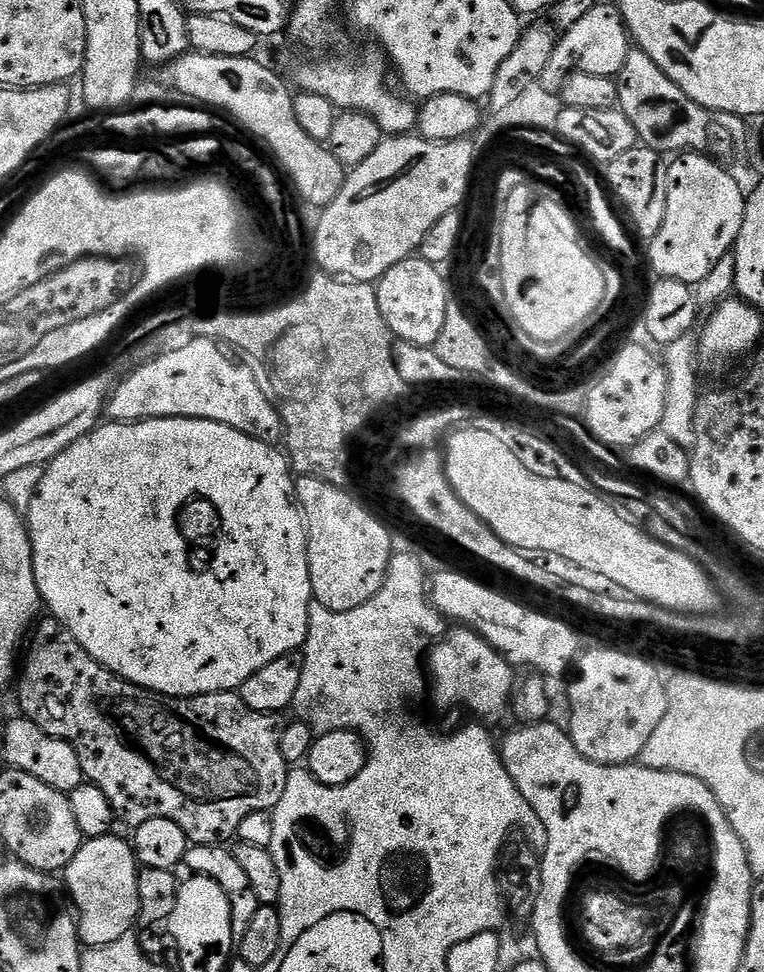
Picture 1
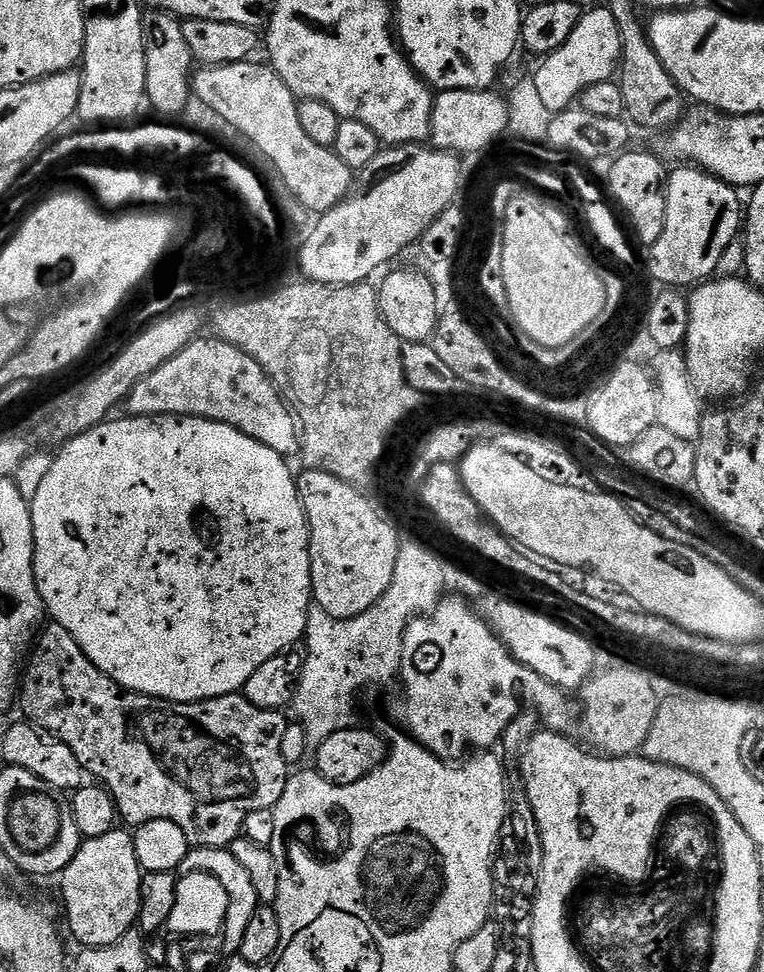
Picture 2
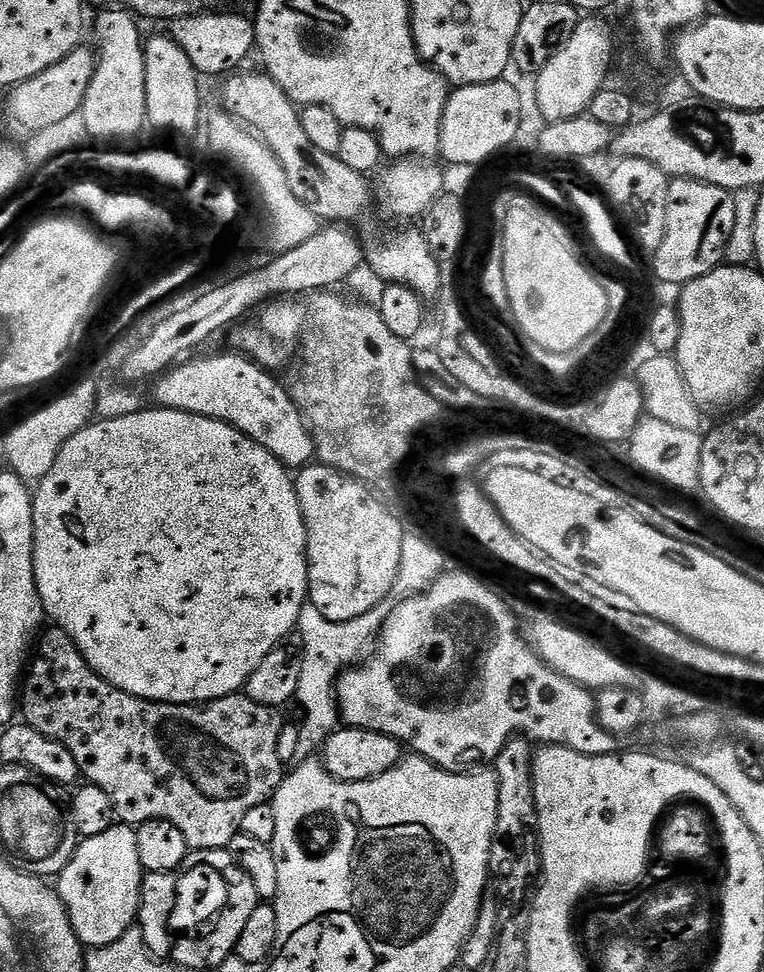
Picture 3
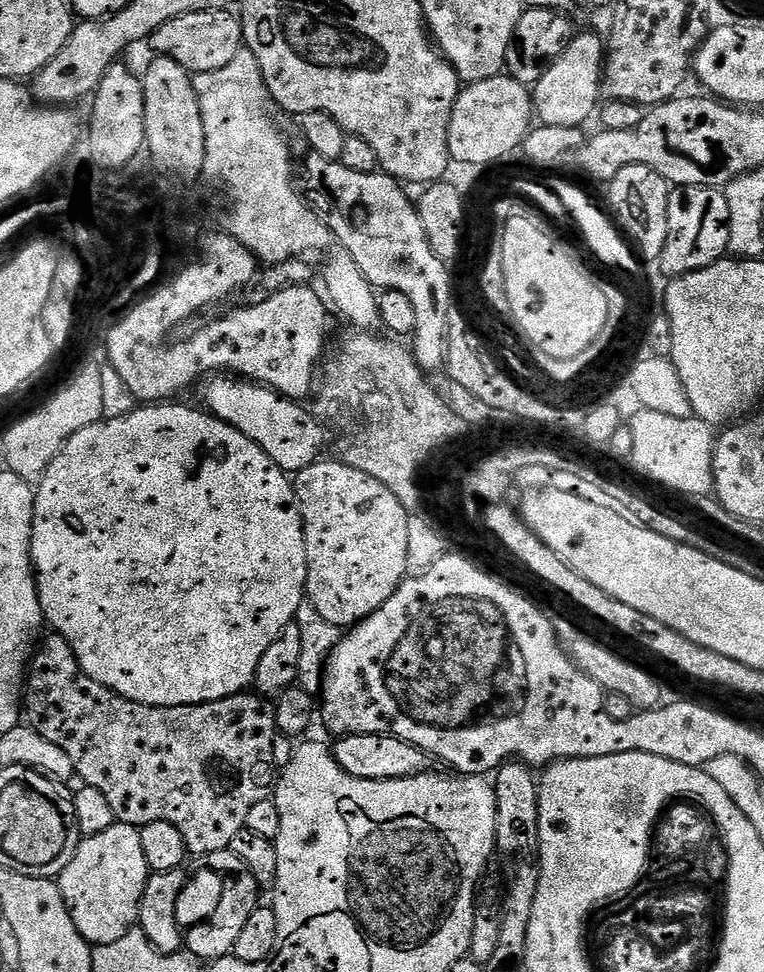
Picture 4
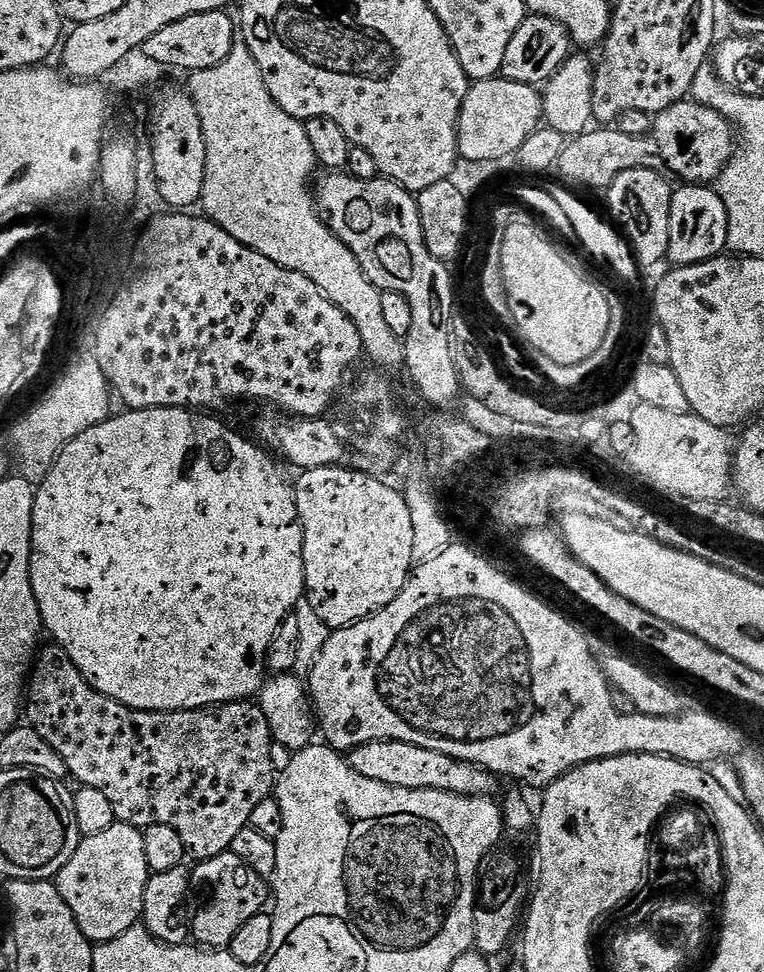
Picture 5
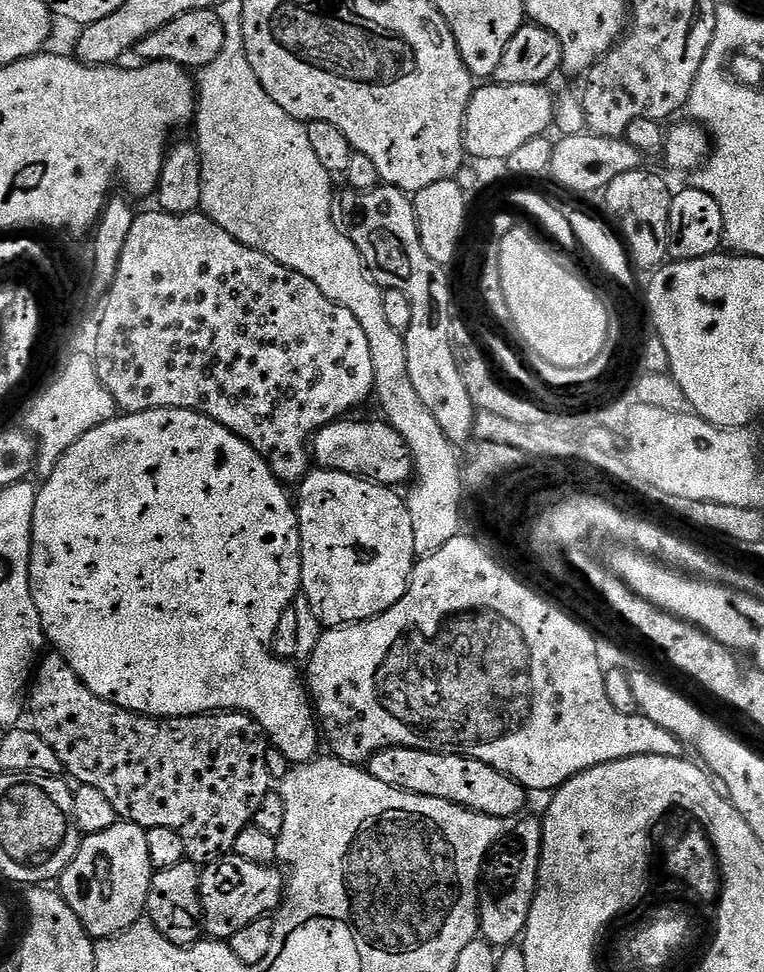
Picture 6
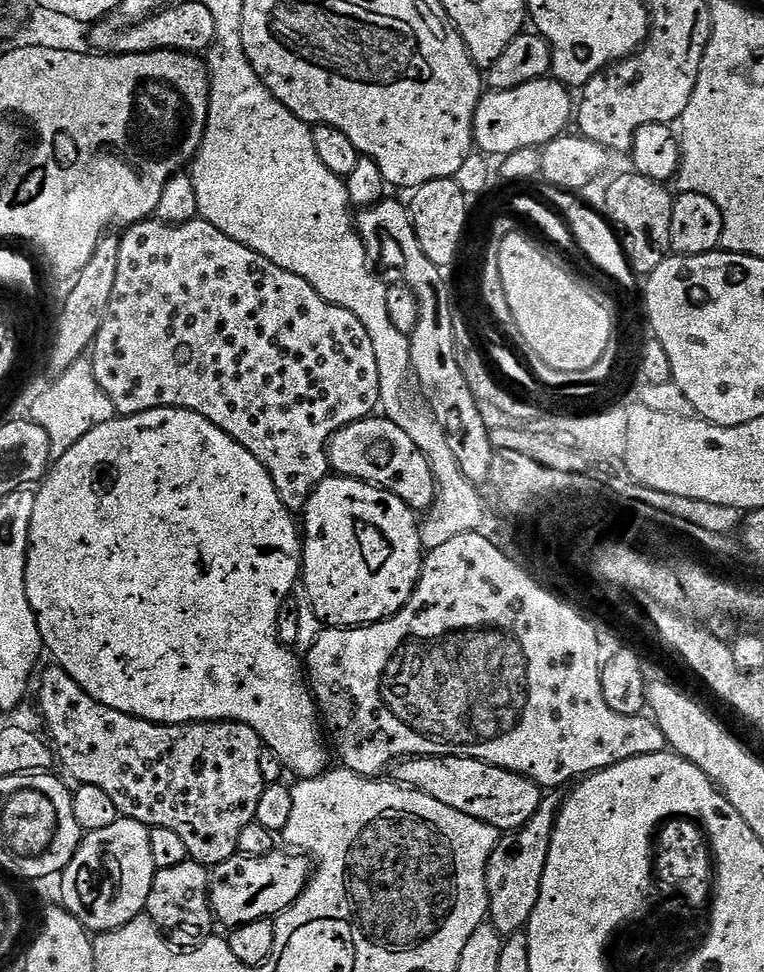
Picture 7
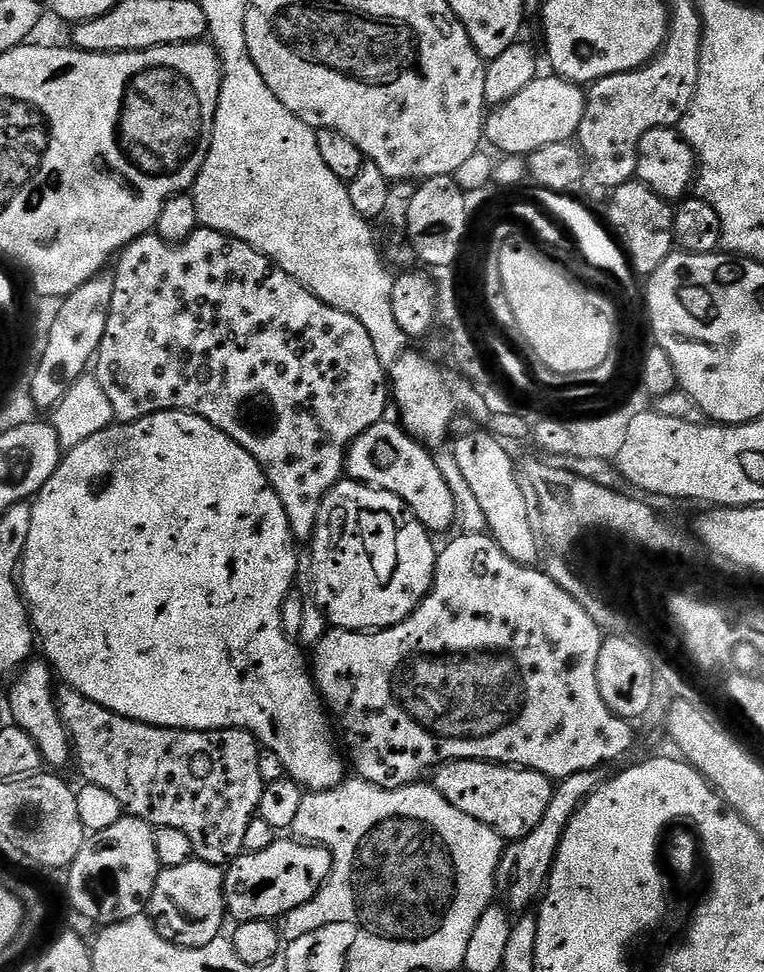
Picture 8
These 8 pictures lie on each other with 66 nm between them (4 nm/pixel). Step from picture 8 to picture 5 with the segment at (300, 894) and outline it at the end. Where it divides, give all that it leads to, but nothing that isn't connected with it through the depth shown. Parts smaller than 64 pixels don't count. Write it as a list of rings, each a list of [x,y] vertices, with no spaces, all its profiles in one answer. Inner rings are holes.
[[[231,850],[215,856],[209,860],[201,860],[195,865],[194,876],[197,881],[205,880],[212,887],[212,897],[208,900],[208,905],[190,920],[190,936],[199,947],[209,950],[227,949],[228,943],[234,938],[234,934],[238,934],[238,929],[246,922],[250,922],[250,918],[254,918],[254,914],[265,911],[266,905],[270,900],[270,884],[265,877],[254,874],[254,870],[250,870],[250,866],[246,866],[246,862],[242,862]]]

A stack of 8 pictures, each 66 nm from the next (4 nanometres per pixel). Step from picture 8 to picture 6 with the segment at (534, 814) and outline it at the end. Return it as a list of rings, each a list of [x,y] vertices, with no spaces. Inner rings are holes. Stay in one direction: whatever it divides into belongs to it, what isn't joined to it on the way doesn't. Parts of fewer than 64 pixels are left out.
[[[388,748],[378,752],[366,765],[366,770],[386,786],[402,788],[406,792],[430,798],[442,798],[463,808],[493,816],[505,822],[525,811],[529,793],[516,781],[490,766],[469,756],[455,756],[449,752],[427,752],[417,748]],[[521,811],[521,812],[520,812]],[[520,812],[520,813],[519,813]],[[512,816],[512,817],[511,817]]]

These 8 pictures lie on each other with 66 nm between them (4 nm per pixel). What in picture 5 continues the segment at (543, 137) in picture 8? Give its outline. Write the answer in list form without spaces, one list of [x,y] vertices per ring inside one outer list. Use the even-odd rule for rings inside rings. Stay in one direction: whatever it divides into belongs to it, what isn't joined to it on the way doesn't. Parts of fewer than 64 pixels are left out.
[[[503,78],[477,80],[469,87],[462,102],[460,121],[458,122],[458,146],[460,156],[466,160],[493,160],[503,156],[512,156],[530,138],[530,134],[541,127],[543,102],[541,93],[533,85],[522,82],[510,82]]]

